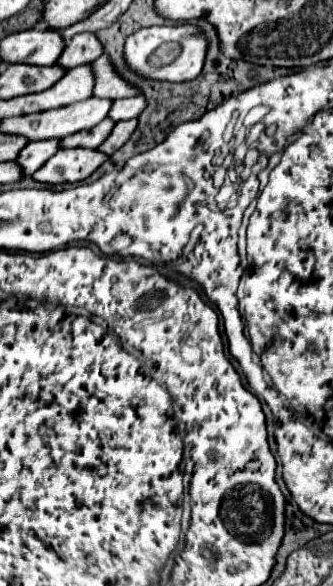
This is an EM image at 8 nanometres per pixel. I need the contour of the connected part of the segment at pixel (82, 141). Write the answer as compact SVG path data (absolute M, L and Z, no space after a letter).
M105 118L103 122L99 122L99 126L91 128L91 130L81 130L79 134L71 134L67 138L63 138L63 142L59 142L59 148L97 148L113 130L115 122Z

